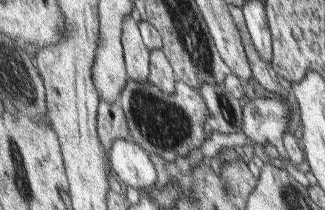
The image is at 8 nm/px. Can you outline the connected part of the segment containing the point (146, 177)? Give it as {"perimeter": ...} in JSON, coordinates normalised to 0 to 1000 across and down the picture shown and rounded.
{"perimeter":[[[412,657],[357,662],[335,757],[348,833],[378,890],[434,914],[483,881],[486,824],[465,738],[418,690]]]}

